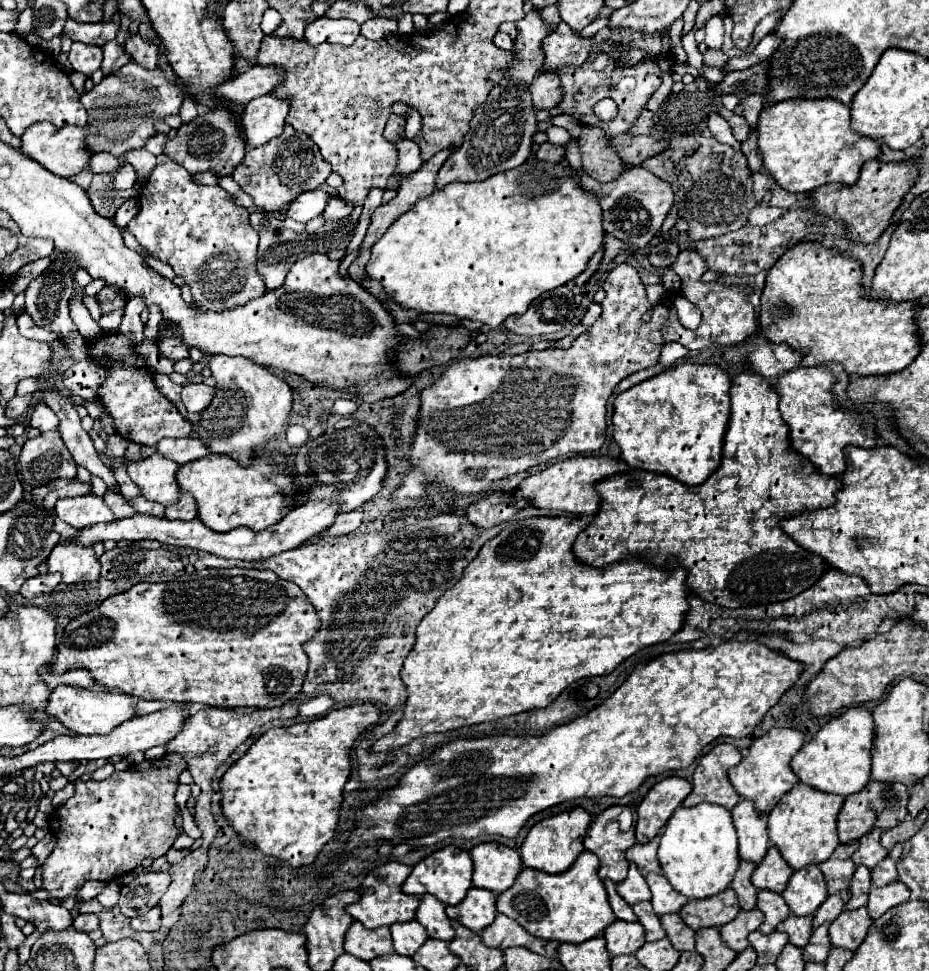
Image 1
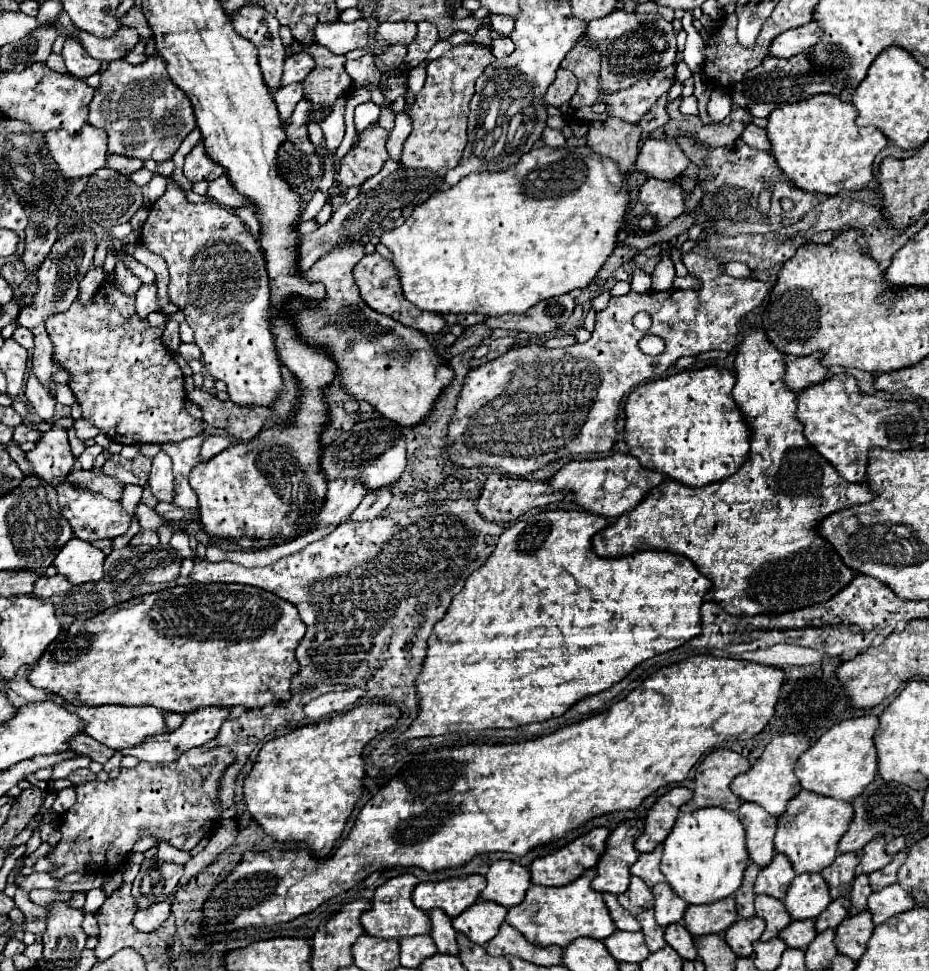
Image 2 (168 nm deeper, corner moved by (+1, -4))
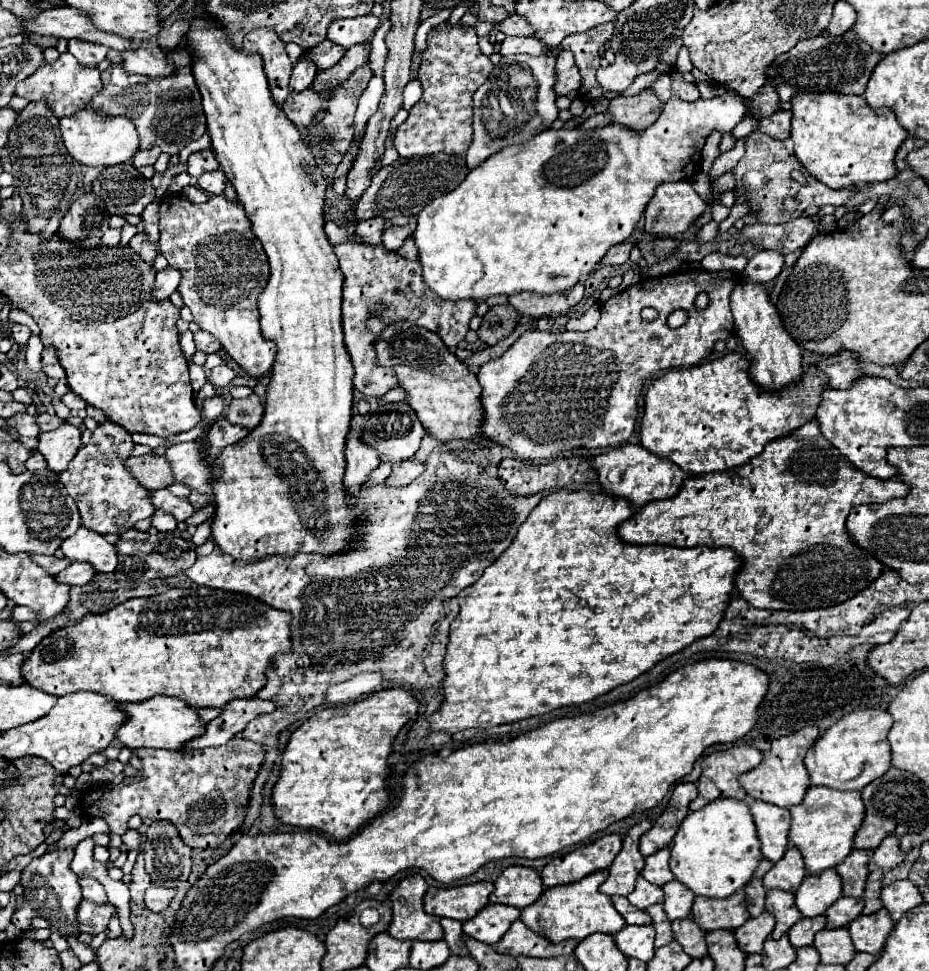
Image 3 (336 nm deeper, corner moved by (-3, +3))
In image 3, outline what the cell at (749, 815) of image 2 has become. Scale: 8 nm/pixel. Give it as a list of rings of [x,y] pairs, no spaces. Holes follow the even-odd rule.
[[[752,799],[750,813],[754,817],[758,839],[762,843],[762,855],[776,863],[788,847],[788,829],[790,829],[790,811],[770,805],[766,801]]]

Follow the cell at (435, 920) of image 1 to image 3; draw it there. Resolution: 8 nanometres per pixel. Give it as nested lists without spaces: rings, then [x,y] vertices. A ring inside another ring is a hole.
[[[440,917],[438,919],[442,929],[444,929],[444,941],[448,943],[450,951],[454,955],[460,955],[460,939],[462,939],[462,923],[448,919],[448,917]]]

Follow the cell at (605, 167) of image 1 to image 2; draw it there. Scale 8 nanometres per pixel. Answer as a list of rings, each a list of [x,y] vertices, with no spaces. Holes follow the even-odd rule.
[[[606,118],[604,122],[590,124],[586,140],[594,152],[610,156],[620,164],[622,172],[626,172],[626,168],[630,168],[638,156],[642,130],[638,130],[638,124],[626,124],[624,120]]]

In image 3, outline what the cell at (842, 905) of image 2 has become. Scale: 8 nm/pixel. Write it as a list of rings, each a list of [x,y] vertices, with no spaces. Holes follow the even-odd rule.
[[[840,897],[826,909],[826,929],[846,927],[862,913],[862,899],[854,897]]]

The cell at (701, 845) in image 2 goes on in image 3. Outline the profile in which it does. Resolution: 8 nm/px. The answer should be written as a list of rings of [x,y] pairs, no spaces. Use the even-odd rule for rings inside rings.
[[[718,799],[698,811],[690,811],[672,839],[670,869],[694,895],[728,897],[744,887],[760,861],[760,841],[750,817],[748,801]]]

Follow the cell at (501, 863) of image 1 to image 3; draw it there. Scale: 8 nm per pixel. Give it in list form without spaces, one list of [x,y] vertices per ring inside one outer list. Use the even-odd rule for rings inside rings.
[[[512,865],[504,869],[494,881],[490,903],[504,903],[522,909],[526,905],[532,905],[542,895],[542,891],[544,883],[538,871],[522,865]]]

